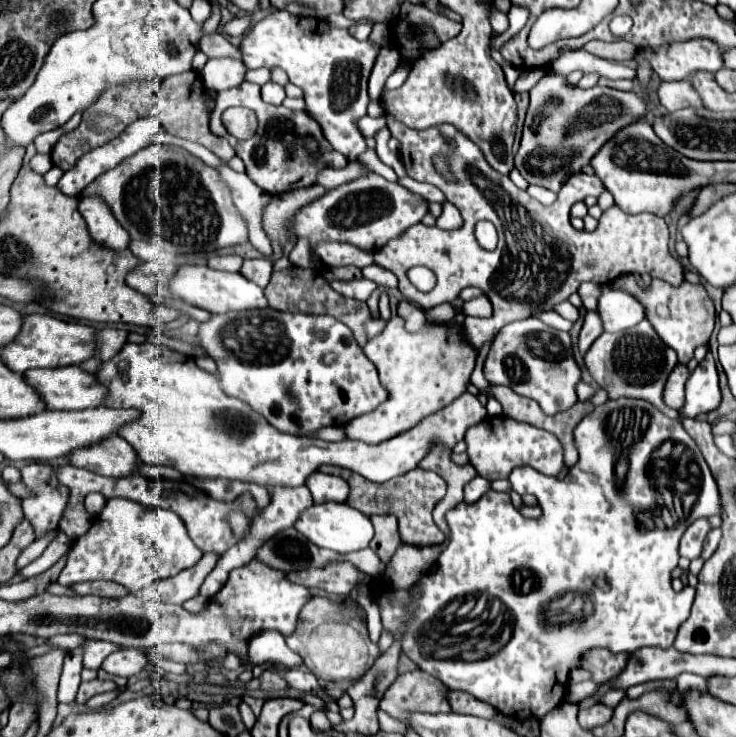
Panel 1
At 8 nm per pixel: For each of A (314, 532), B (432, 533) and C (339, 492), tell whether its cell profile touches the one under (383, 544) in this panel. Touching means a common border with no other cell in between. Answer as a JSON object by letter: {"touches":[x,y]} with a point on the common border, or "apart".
{"A":{"touches":[373,530]},"B":{"touches":[395,519]},"C":"apart"}

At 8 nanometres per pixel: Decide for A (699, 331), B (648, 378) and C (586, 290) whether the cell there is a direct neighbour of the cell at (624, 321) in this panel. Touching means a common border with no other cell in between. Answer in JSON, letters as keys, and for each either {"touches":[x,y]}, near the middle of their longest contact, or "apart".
{"A":{"touches":[638,302]},"B":{"touches":[624,329]},"C":{"touches":[598,297]}}

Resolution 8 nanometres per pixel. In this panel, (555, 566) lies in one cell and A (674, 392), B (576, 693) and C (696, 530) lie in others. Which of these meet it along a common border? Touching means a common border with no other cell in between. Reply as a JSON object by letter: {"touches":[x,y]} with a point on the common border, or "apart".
{"A":{"touches":[685,391]},"B":{"touches":[565,691]},"C":{"touches":[684,533]}}

